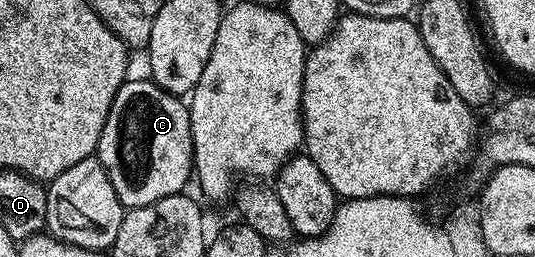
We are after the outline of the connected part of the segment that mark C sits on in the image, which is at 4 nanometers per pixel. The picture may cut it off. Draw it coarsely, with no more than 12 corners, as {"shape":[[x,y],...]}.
{"shape":[[123,81],[98,161],[127,210],[181,194],[187,102]]}

